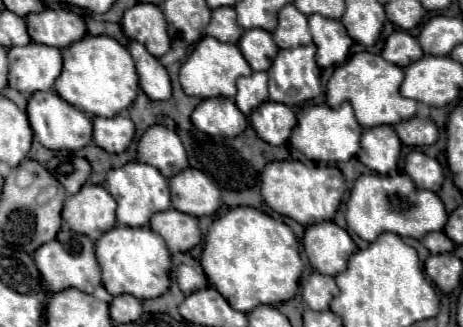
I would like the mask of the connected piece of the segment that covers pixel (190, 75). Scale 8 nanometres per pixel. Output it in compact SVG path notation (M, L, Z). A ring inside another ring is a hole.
M203 36L191 56L183 62L179 70L179 82L189 96L199 98L215 98L215 96L235 96L235 82L239 76L251 76L253 70L249 68L247 60L243 58L241 50L235 44L225 44L219 40L213 40L211 36Z

